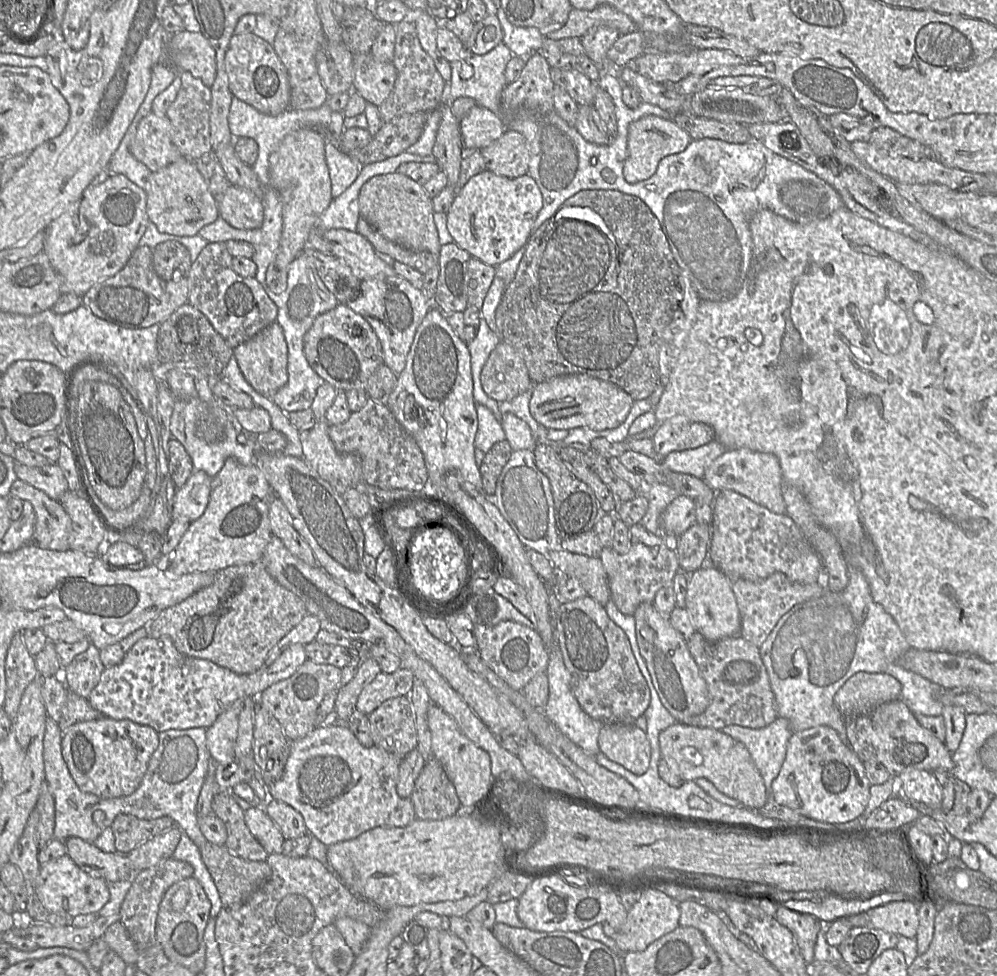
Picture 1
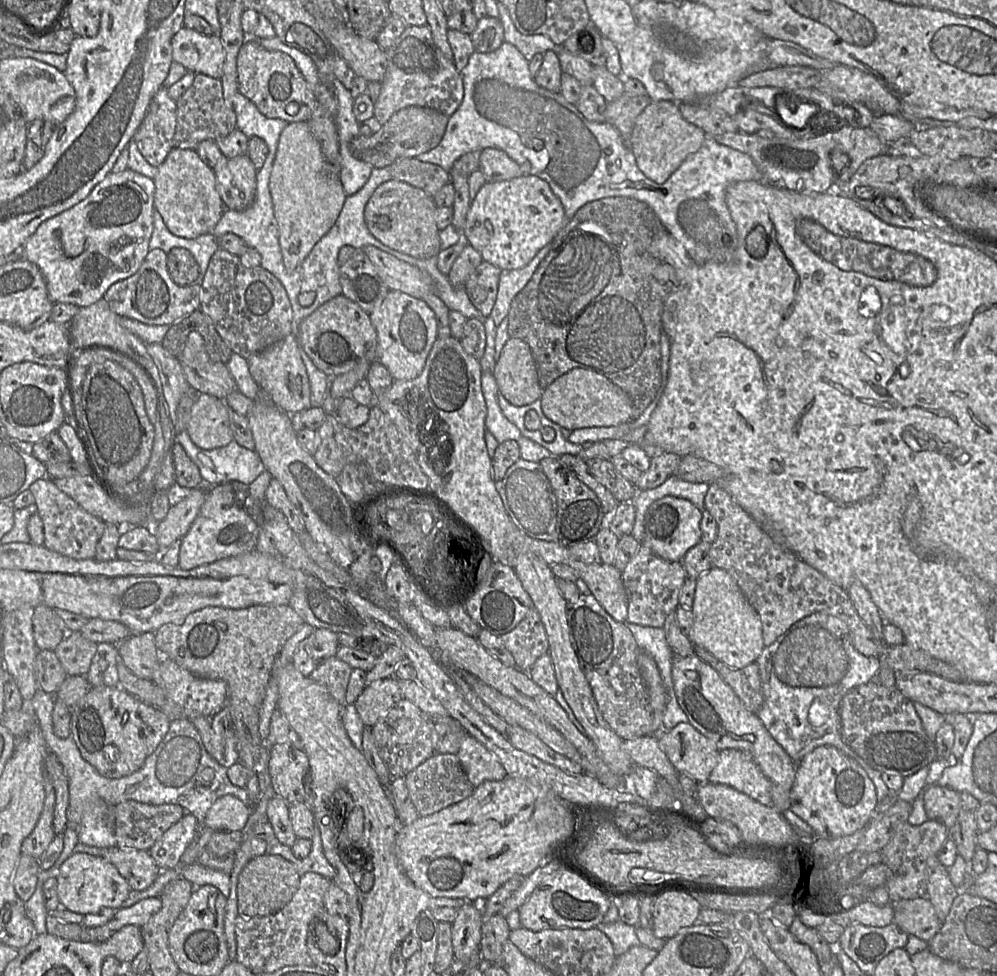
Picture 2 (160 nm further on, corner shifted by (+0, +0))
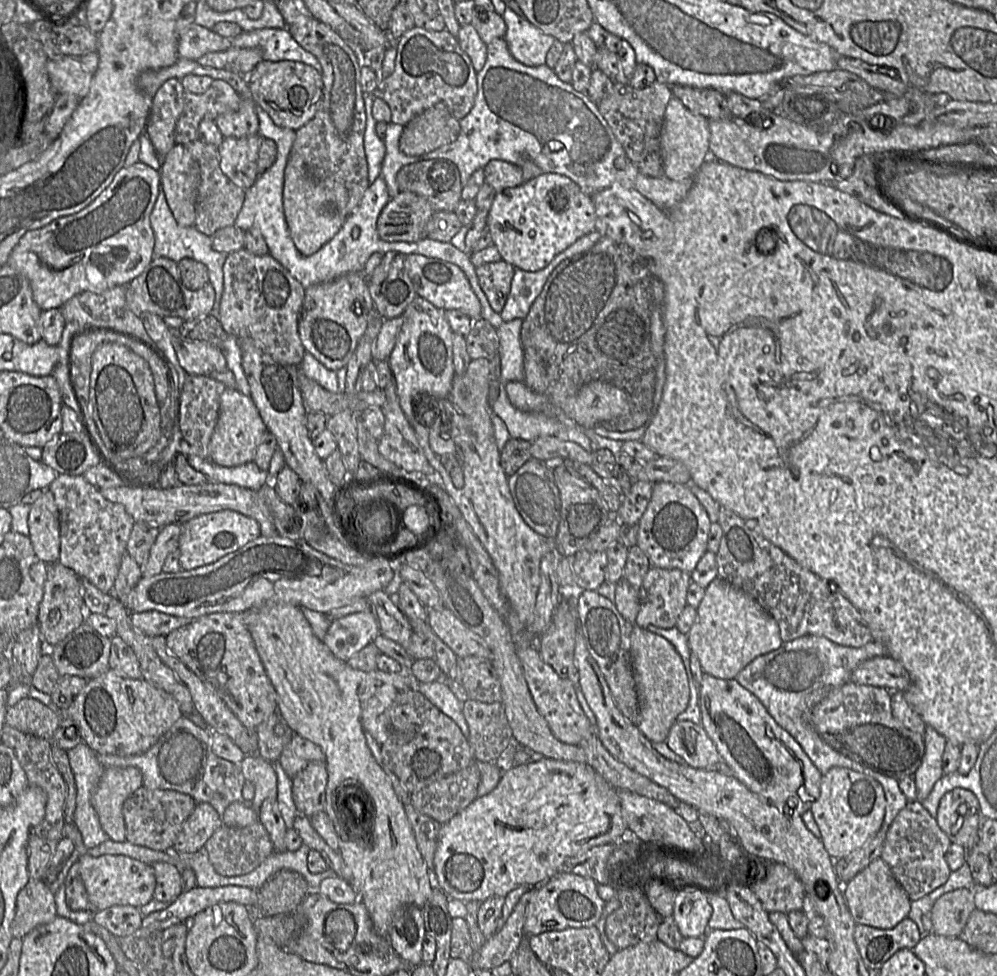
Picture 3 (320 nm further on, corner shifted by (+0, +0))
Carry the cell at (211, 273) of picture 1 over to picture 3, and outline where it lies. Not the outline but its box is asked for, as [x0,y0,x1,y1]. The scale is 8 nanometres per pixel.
[218,248,306,366]

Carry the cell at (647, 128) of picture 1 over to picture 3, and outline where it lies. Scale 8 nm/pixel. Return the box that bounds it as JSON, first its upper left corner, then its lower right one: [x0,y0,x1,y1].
[660,96,710,181]

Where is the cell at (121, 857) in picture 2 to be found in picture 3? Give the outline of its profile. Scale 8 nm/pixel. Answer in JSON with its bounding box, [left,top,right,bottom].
[151,862,183,904]

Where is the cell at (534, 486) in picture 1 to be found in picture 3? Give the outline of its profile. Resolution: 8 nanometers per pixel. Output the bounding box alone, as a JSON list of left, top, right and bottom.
[507,458,561,539]

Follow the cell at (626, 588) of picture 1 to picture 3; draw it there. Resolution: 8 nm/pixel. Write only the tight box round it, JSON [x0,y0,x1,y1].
[635,567,691,629]

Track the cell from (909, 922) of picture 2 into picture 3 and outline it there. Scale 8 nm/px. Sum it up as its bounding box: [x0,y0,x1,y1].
[930,885,975,937]

